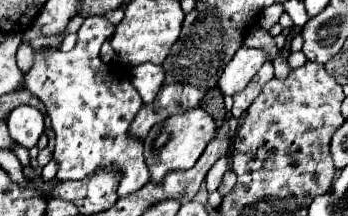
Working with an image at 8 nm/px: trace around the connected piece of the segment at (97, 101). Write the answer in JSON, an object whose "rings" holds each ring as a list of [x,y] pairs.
{"rings":[[[85,18],[83,26],[77,32],[77,44],[71,52],[61,50],[35,50],[33,52],[33,66],[24,75],[25,90],[35,94],[47,108],[47,114],[51,118],[51,126],[55,130],[55,152],[53,160],[59,166],[57,180],[83,180],[97,170],[103,168],[117,168],[119,174],[119,188],[117,196],[127,196],[137,192],[149,182],[149,170],[143,160],[143,142],[131,134],[131,122],[139,108],[143,106],[143,100],[139,98],[139,92],[131,86],[131,76],[127,72],[117,72],[115,66],[109,66],[101,60],[99,48],[101,44],[115,33],[115,26],[107,18]]]}

